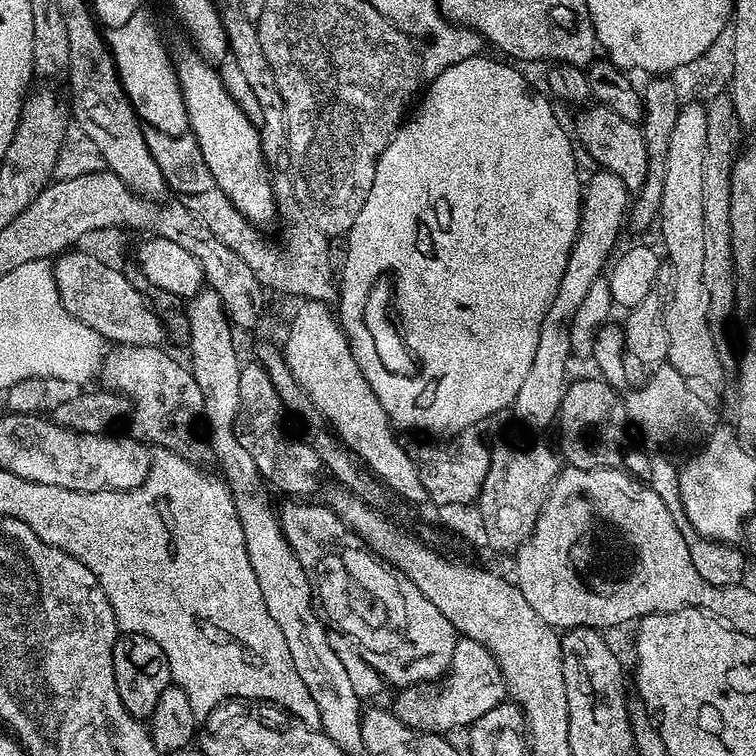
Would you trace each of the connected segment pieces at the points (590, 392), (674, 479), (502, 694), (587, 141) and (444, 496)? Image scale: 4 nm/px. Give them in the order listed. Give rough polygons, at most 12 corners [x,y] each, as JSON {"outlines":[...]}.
{"outlines":[[[573,379],[558,448],[573,468],[620,468],[630,429],[607,380]],[[632,456],[630,472],[674,518],[694,570],[710,586],[745,583],[745,553],[706,540],[684,513],[680,474],[664,456]],[[460,638],[435,686],[390,708],[422,732],[467,729],[505,703],[490,650]],[[593,103],[576,116],[579,147],[629,190],[648,169],[641,125]],[[475,431],[415,449],[433,505],[471,504],[492,448]]]}

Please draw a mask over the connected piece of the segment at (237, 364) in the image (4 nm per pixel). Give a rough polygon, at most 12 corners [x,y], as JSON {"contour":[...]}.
{"contour":[[218,294],[187,301],[186,344],[250,566],[320,728],[363,753],[362,699],[310,578],[238,442],[242,359]]}

